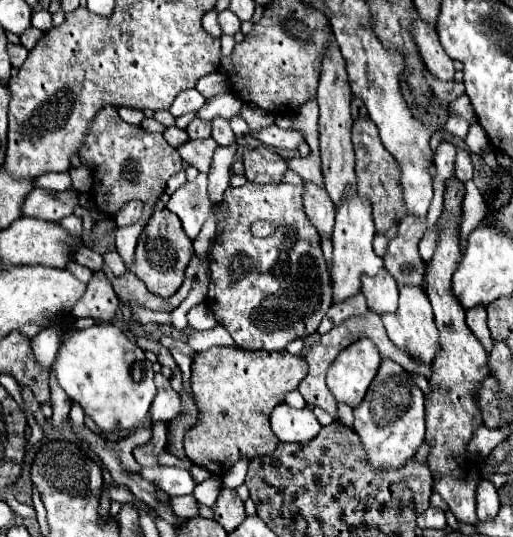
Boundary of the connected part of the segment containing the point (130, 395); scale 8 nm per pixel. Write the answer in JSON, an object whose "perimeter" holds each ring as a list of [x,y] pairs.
{"perimeter":[[[109,322],[75,330],[75,334],[63,342],[53,370],[67,396],[79,402],[103,432],[135,430],[141,426],[157,394],[151,362],[131,338]]]}

